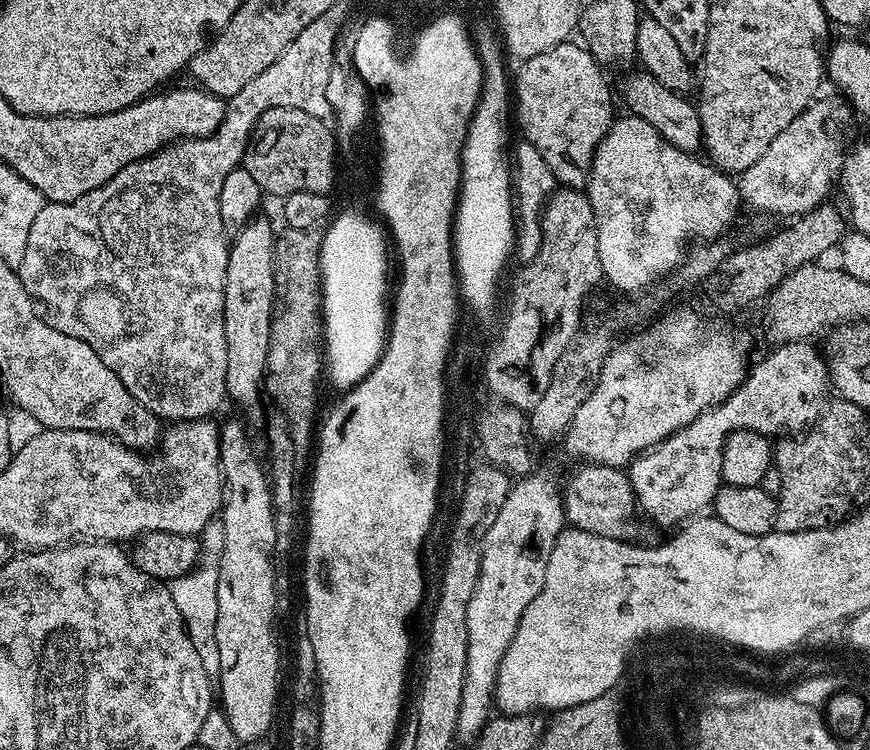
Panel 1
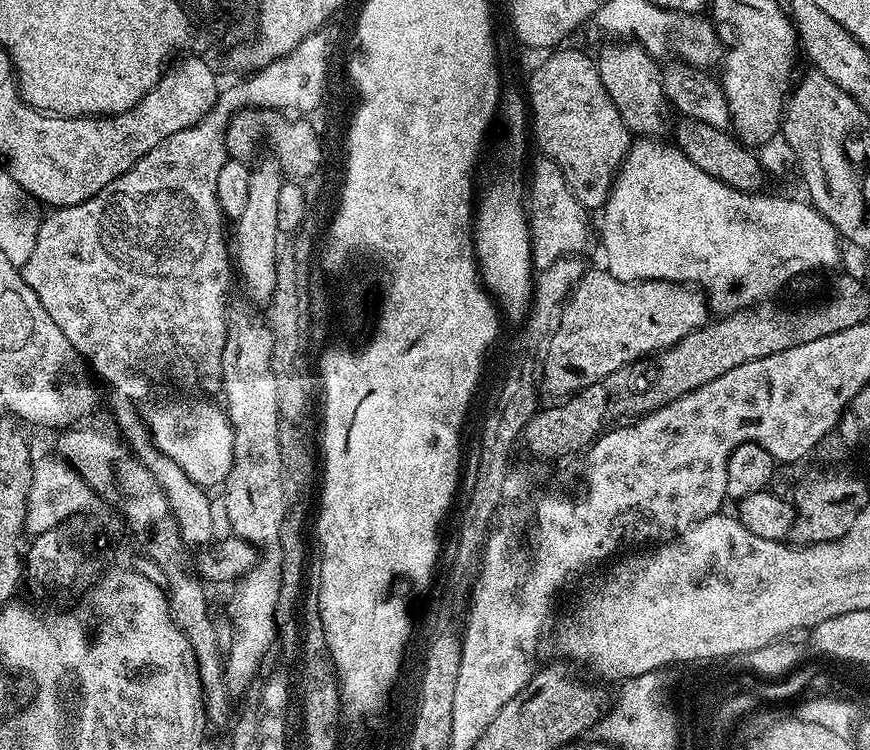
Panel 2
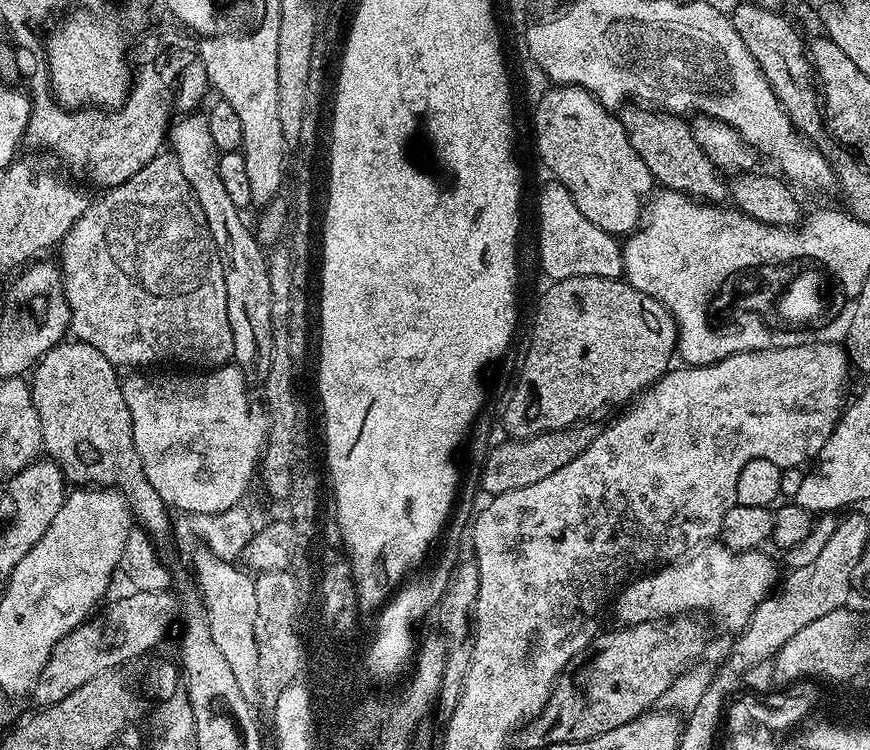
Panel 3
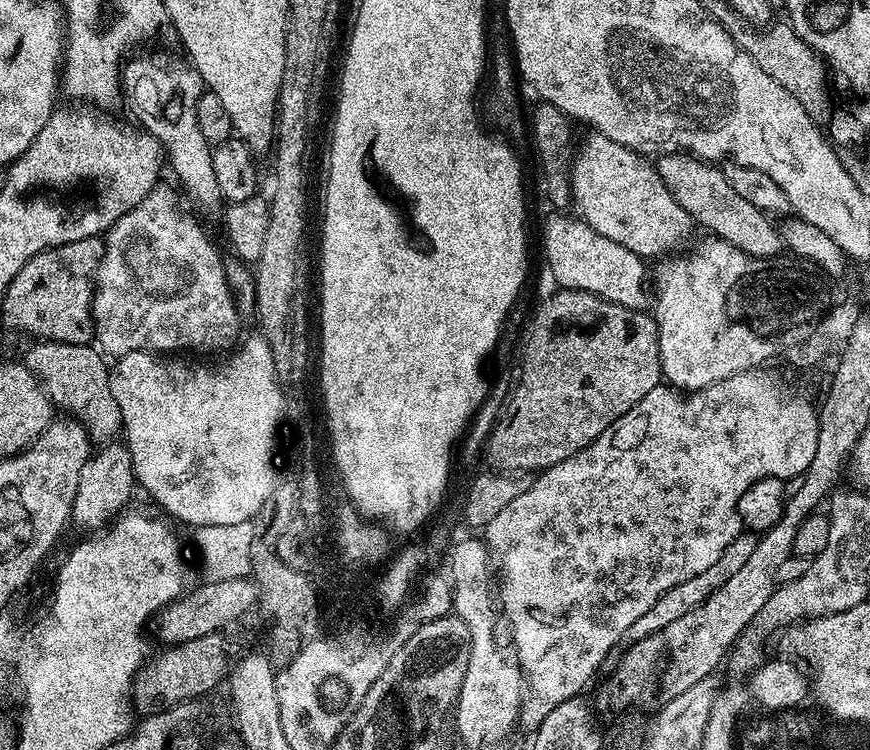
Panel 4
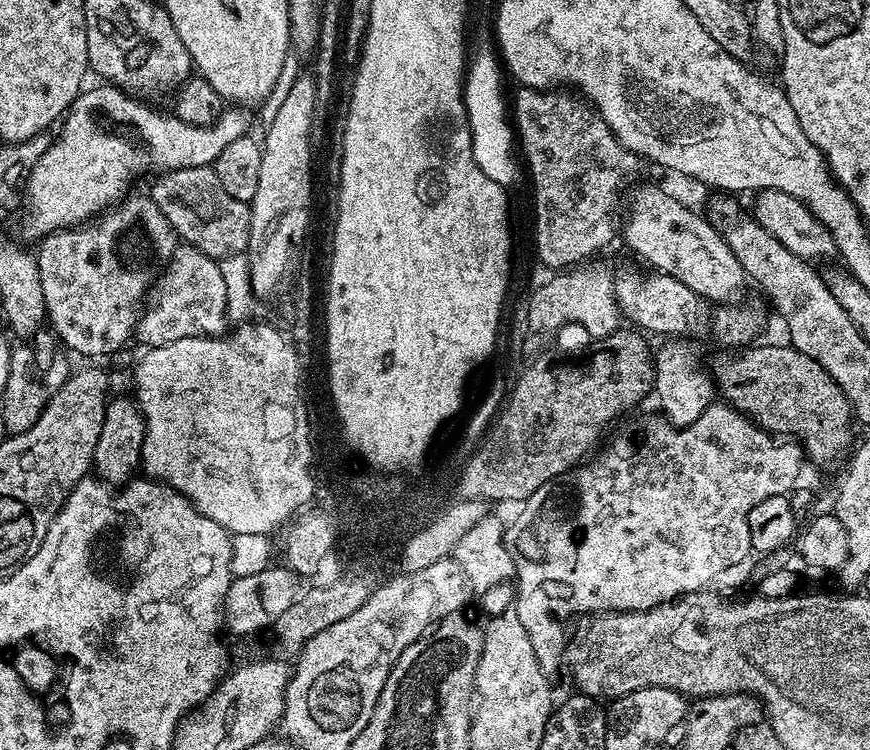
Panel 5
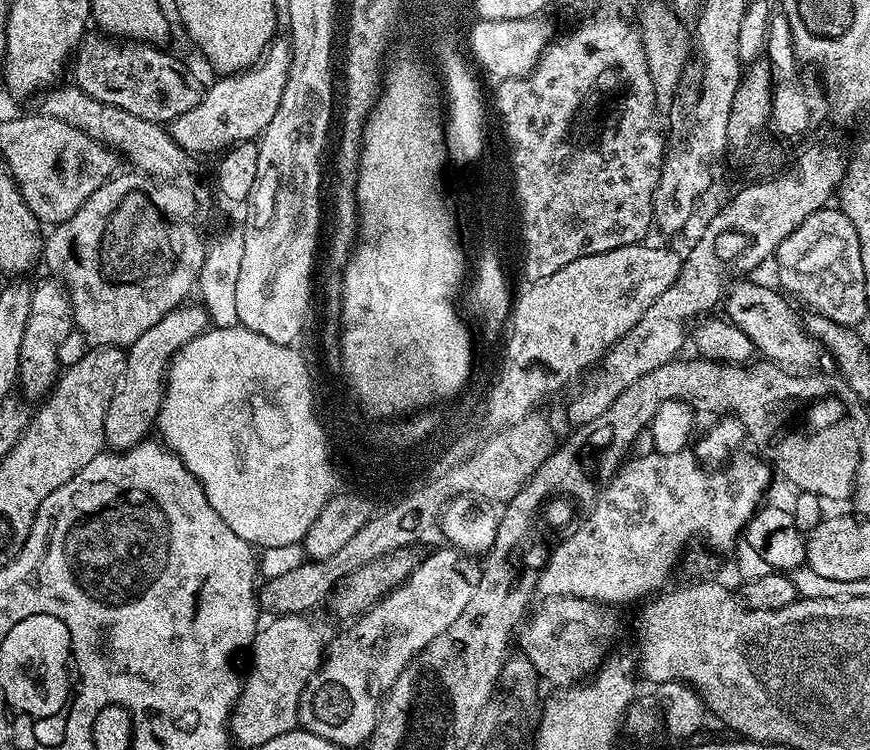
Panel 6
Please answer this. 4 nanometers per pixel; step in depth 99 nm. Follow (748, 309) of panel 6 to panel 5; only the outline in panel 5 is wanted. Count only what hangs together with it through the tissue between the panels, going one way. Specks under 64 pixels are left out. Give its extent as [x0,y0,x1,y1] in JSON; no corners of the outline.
[622,188,746,302]

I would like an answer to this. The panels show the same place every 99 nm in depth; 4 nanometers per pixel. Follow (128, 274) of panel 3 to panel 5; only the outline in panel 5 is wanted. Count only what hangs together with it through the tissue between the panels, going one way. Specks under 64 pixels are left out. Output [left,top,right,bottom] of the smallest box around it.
[135,246,230,348]

